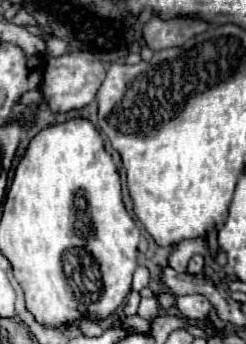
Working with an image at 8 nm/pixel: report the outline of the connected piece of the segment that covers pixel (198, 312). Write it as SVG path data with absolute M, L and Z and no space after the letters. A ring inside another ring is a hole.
M182 295L176 299L176 303L186 319L196 319L196 321L204 319L212 309L212 305L204 295Z

